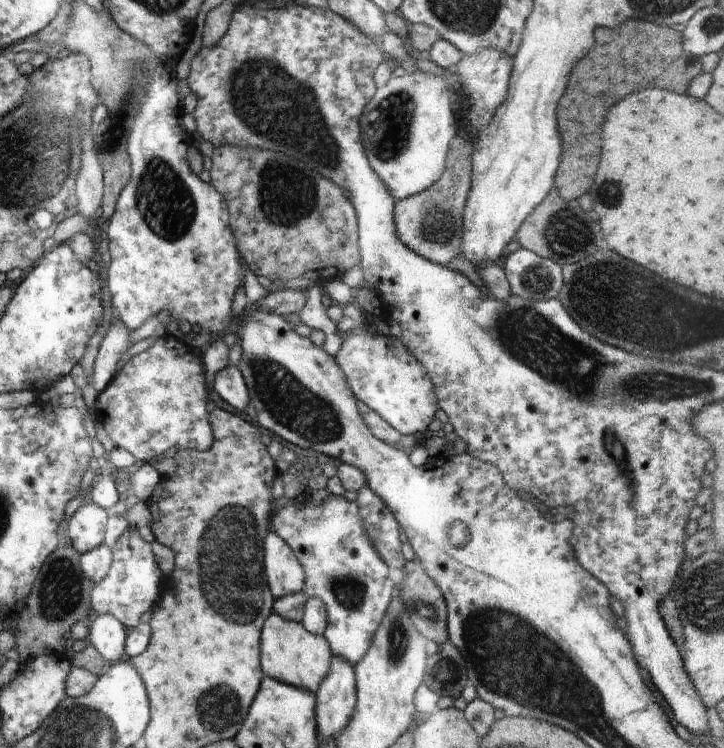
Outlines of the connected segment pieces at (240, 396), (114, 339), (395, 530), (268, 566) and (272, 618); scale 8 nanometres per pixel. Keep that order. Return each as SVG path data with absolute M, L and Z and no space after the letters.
M226 365L216 373L214 389L225 400L240 412L250 404L249 392L239 368Z
M120 319L114 320L108 328L93 365L92 388L99 394L112 382L117 373L118 362L124 358L124 352L133 344L130 331Z
M368 486L358 491L355 500L367 540L376 554L388 568L404 566L406 559L402 554L400 541L401 526L394 518L385 502Z
M272 530L264 539L264 558L264 572L274 598L302 592L305 583L303 566L288 543Z
M272 611L260 635L262 672L277 681L316 694L320 683L331 671L331 651L325 636L309 633L301 622L289 621Z

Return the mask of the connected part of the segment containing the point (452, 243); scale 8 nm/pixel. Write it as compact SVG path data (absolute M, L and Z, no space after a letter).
M454 138L450 145L444 176L426 190L397 201L394 211L398 238L416 254L445 267L452 258L463 254L463 212L472 178L472 144Z

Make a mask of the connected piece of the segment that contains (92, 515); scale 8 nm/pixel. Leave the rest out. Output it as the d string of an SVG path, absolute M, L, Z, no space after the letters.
M91 501L84 502L68 522L66 537L80 556L103 543L108 513Z

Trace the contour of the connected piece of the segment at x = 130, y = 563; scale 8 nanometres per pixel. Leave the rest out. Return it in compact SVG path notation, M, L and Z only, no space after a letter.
M127 528L111 548L113 559L110 572L100 582L93 585L92 608L94 616L113 614L127 630L141 623L140 616L153 610L162 597L160 584L162 572L154 556L151 543L144 541L137 530Z

